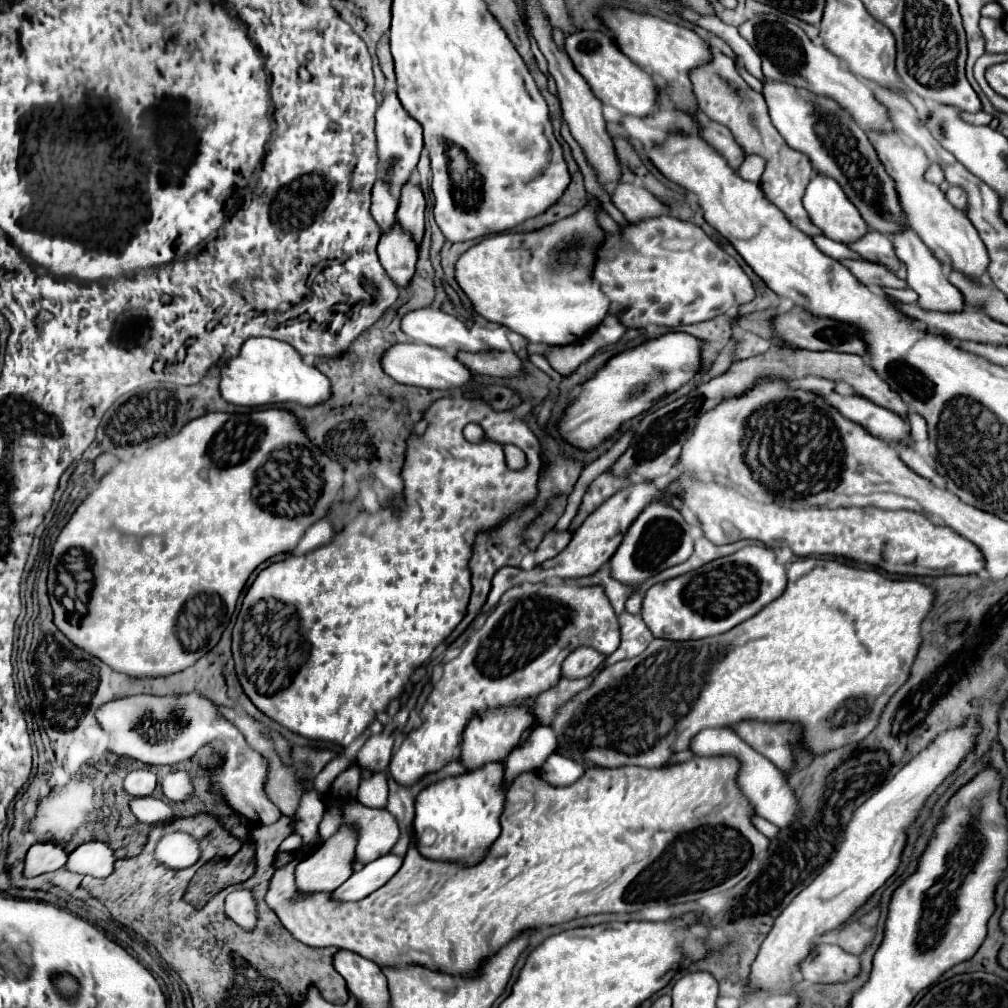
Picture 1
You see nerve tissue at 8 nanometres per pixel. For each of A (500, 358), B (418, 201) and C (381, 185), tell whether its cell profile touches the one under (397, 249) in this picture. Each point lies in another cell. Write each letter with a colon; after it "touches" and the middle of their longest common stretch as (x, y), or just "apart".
A: apart
B: touches (408, 230)
C: touches (390, 227)

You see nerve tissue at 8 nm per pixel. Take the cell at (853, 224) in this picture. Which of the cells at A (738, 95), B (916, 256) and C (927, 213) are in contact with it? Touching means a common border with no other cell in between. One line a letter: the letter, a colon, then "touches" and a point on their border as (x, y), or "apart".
A: touches (805, 208)
B: apart
C: apart

